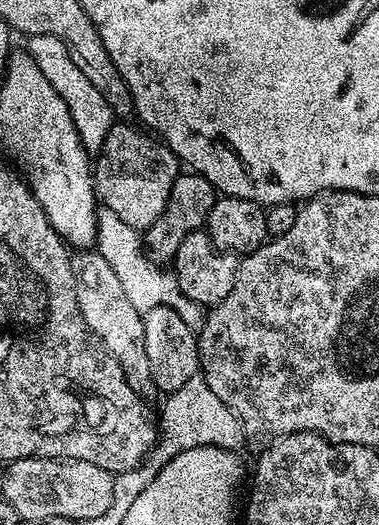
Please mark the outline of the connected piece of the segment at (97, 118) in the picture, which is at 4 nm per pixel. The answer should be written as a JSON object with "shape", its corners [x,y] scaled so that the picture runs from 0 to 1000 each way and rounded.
{"shape":[[[100,69],[77,74],[69,84],[69,97],[100,118],[100,130],[132,154],[132,164],[164,179],[174,202],[185,210],[185,225],[195,225],[195,240],[211,257],[211,269],[222,272],[222,284],[237,293],[261,291],[269,270],[280,270],[280,255],[293,248],[301,234],[296,204],[259,179],[259,170],[195,126],[195,110],[174,95],[174,88],[153,72],[140,69]]]}

